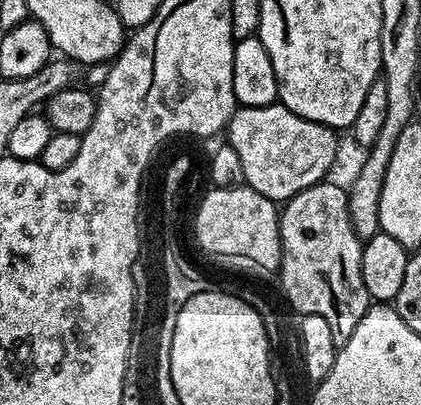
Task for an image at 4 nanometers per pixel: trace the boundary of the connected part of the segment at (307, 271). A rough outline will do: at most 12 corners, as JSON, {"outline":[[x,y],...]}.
{"outline":[[325,180],[283,203],[292,302],[332,302],[339,348],[370,299],[348,191]]}

